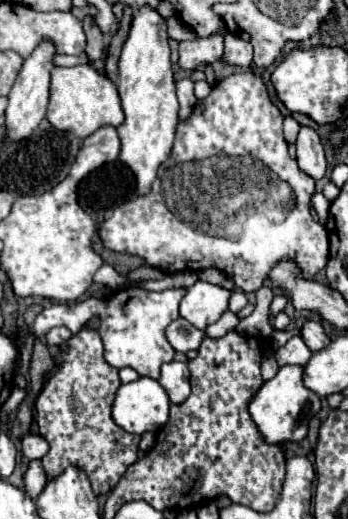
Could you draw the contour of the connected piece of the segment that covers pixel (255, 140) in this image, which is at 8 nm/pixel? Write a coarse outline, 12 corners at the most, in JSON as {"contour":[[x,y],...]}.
{"contour":[[261,76],[217,82],[99,236],[255,292],[329,260]]}

